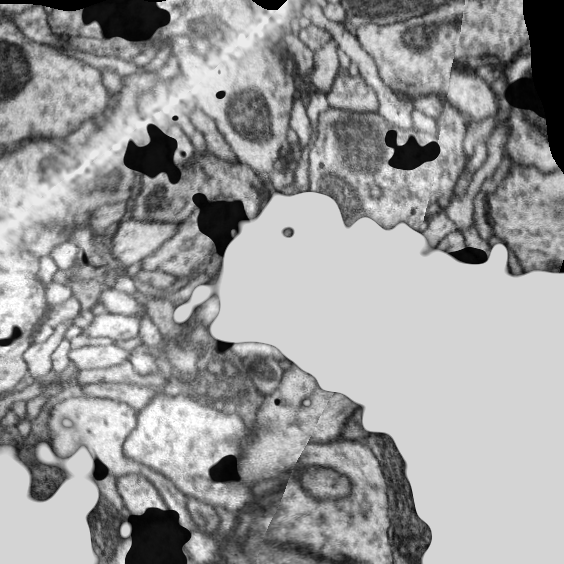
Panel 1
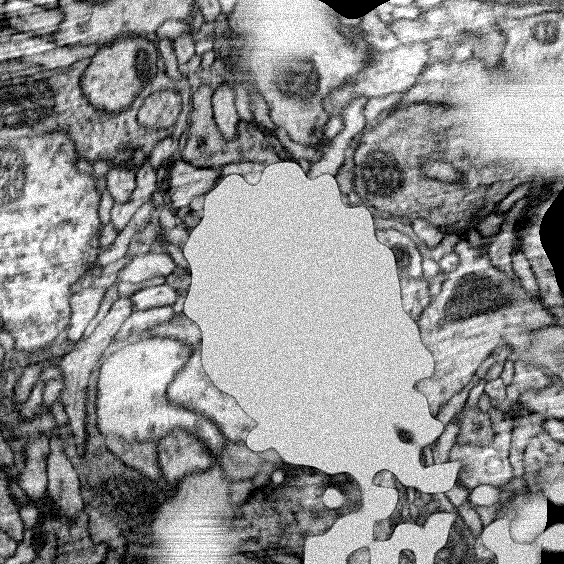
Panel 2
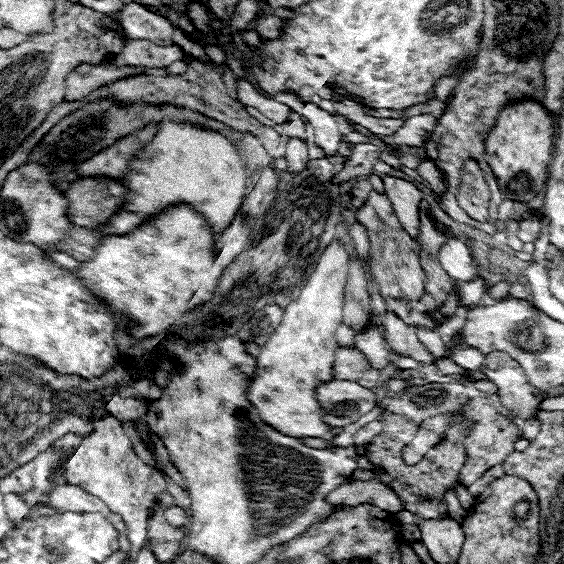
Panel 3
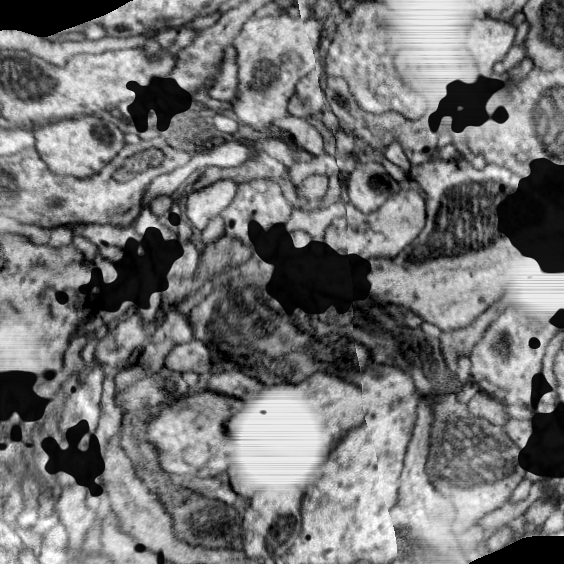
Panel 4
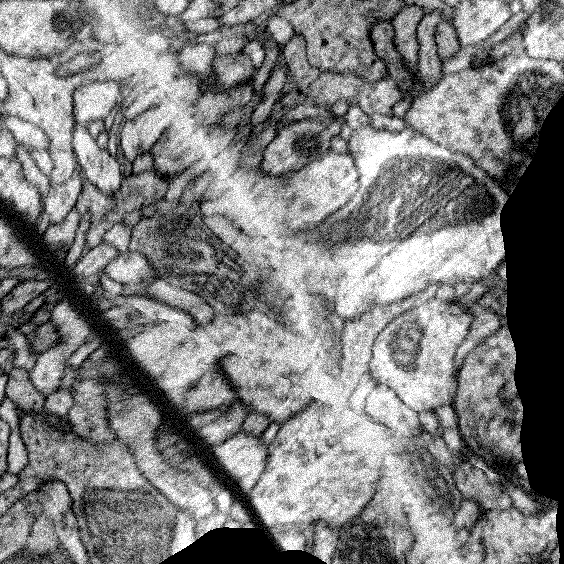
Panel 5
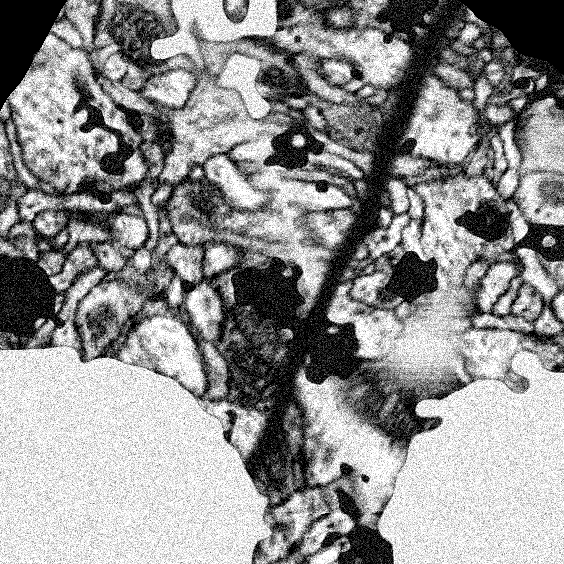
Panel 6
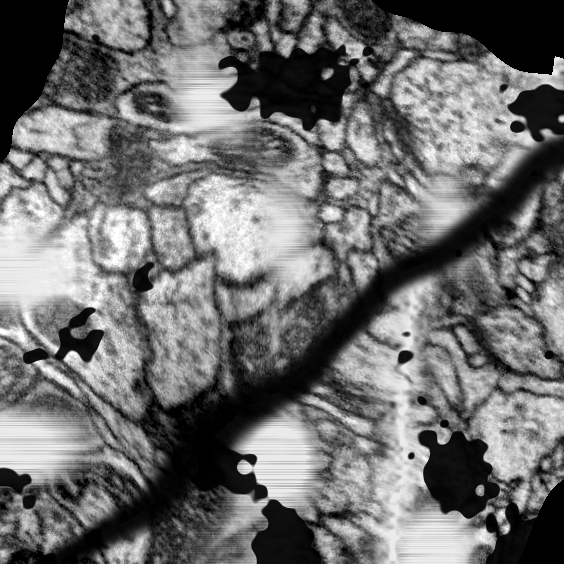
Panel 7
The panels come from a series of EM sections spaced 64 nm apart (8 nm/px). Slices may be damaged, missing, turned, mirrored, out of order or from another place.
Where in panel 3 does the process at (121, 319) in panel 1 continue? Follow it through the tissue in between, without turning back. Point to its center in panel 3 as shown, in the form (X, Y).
(326, 129)

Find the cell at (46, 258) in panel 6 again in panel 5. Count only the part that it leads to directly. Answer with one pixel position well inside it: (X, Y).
(43, 340)

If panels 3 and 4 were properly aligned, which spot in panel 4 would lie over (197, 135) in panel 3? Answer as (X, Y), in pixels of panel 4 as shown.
(149, 449)

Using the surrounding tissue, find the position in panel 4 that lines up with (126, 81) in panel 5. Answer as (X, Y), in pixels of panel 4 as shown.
(186, 165)

